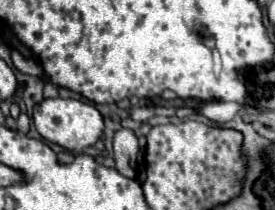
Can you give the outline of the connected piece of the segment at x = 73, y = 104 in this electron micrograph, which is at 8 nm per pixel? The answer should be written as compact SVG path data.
M46 98L32 110L32 120L40 136L52 144L58 144L70 152L82 152L84 148L92 146L104 132L102 114L92 106L79 99Z

